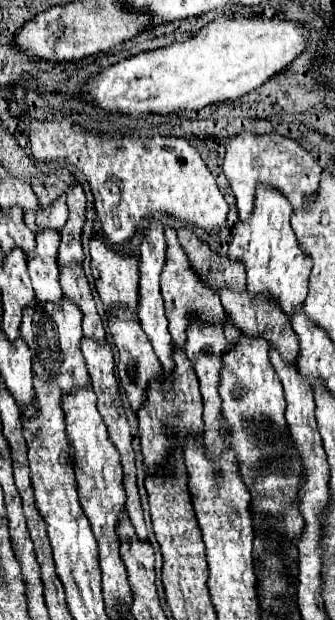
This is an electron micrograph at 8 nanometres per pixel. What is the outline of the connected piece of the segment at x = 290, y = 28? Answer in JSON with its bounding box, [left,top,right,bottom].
[84,16,308,118]

